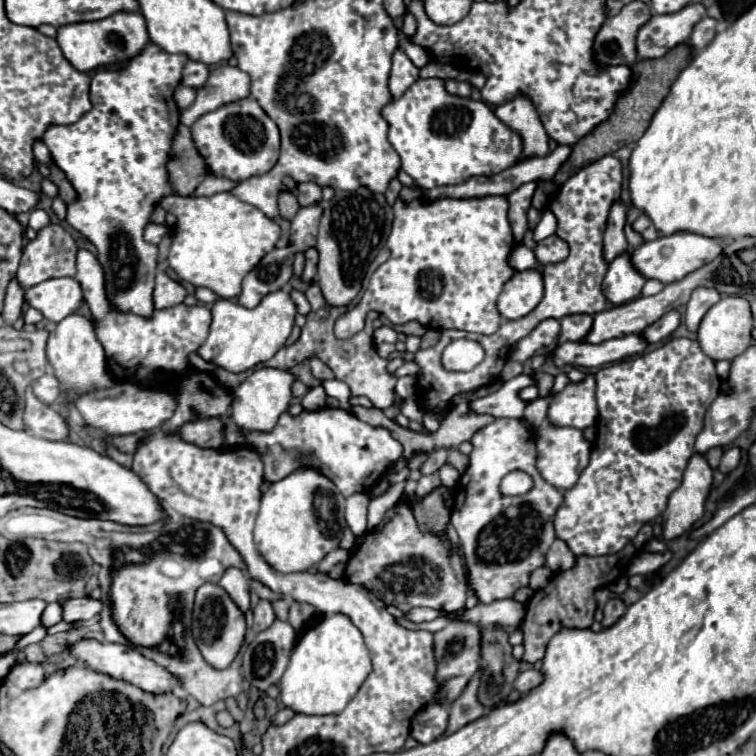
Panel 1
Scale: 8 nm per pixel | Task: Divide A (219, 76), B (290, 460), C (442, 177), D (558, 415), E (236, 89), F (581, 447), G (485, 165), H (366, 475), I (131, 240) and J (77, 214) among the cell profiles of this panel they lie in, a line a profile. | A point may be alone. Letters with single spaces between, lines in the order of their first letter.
A E
B H
C G
D
F
I J

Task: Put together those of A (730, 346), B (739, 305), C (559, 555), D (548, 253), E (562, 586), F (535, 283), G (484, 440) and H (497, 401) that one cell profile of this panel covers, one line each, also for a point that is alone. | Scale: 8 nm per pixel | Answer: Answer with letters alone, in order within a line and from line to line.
A B
C
D
E
F
G
H

